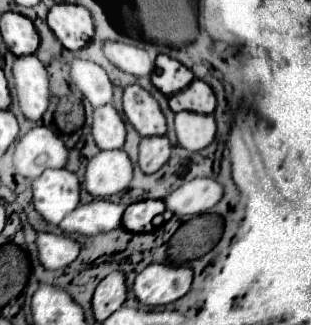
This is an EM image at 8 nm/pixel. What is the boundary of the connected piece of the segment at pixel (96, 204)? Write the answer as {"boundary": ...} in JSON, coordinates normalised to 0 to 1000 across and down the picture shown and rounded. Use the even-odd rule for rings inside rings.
{"boundary":[[[305,612],[280,631],[254,631],[235,655],[222,655],[196,692],[209,717],[260,717],[273,729],[299,729],[305,717],[344,717],[389,698],[383,674],[383,625],[357,625],[338,612]]]}

